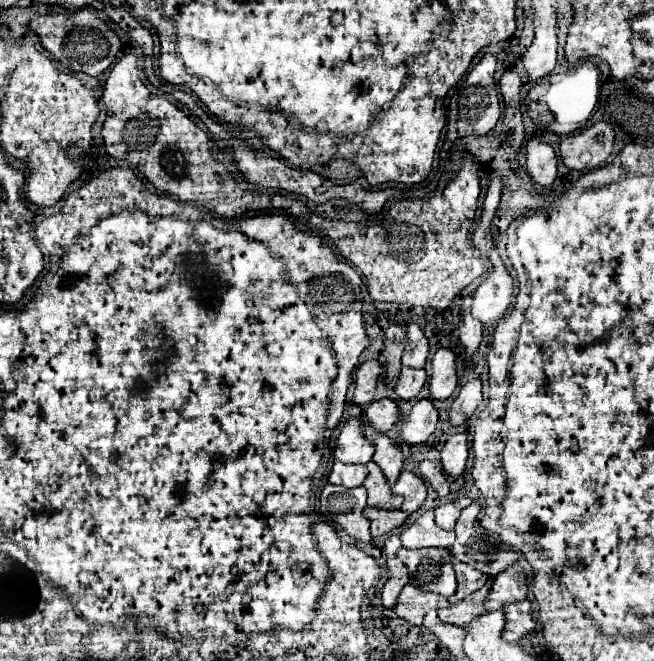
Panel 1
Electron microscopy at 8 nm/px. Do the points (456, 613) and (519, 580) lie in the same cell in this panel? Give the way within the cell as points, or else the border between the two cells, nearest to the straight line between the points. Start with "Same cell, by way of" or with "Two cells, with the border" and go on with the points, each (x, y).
Two cells, with the border (486, 611), (484, 607), (484, 601), (487, 599), (487, 596), (491, 591), (493, 585), (492, 578)

